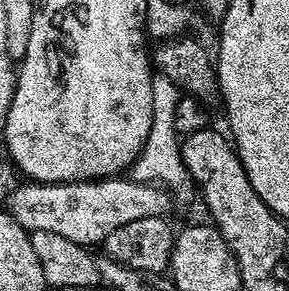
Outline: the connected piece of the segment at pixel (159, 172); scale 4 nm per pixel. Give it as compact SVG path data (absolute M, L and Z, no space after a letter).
M155 73L151 76L153 85L153 125L141 153L129 168L130 178L139 183L154 183L156 187L168 192L172 200L179 203L196 202L197 188L189 169L185 169L181 136L175 132L175 114L177 113L177 101L181 98L181 92L169 77Z

